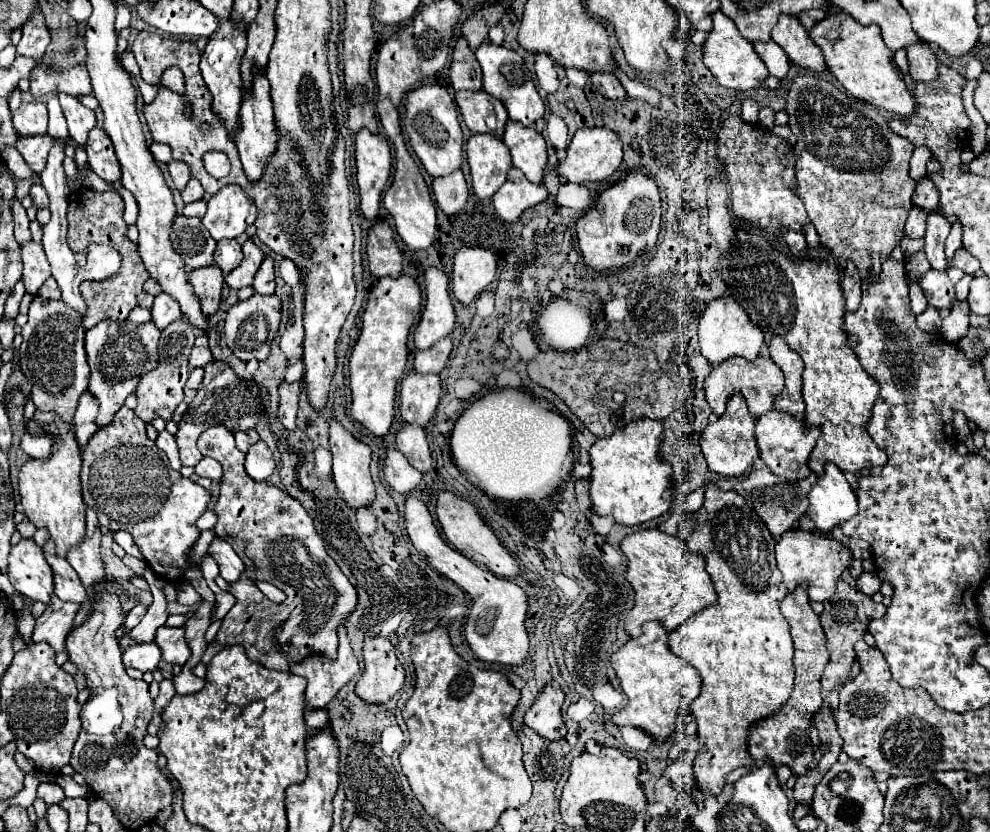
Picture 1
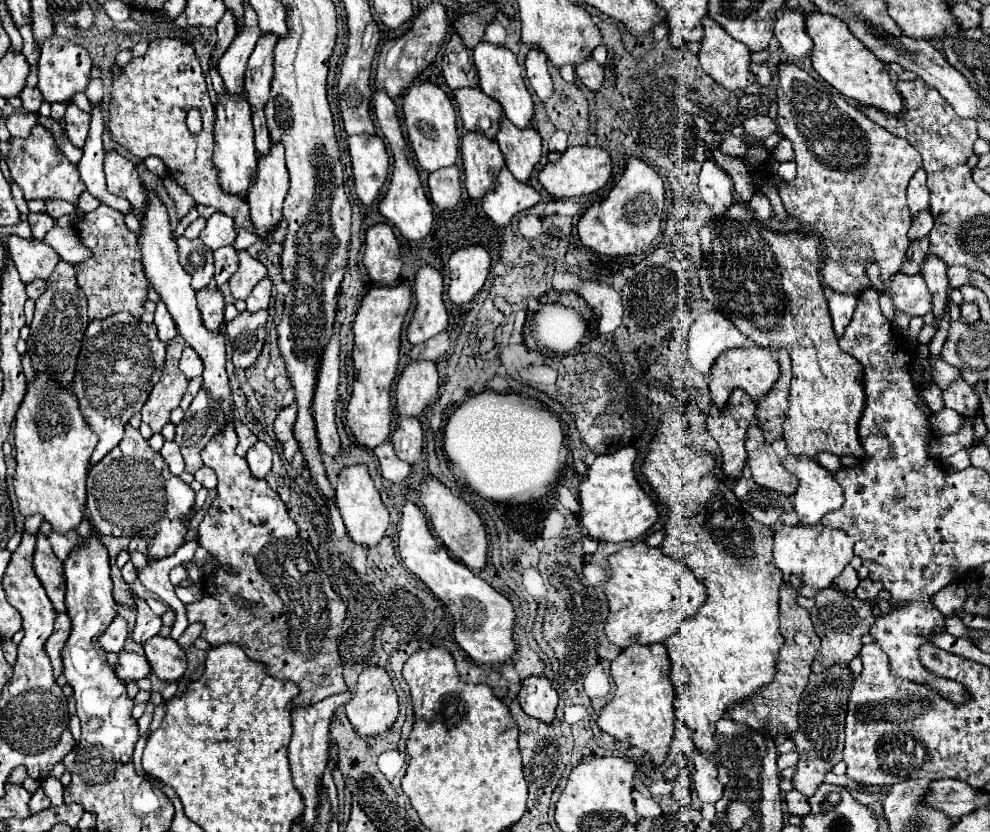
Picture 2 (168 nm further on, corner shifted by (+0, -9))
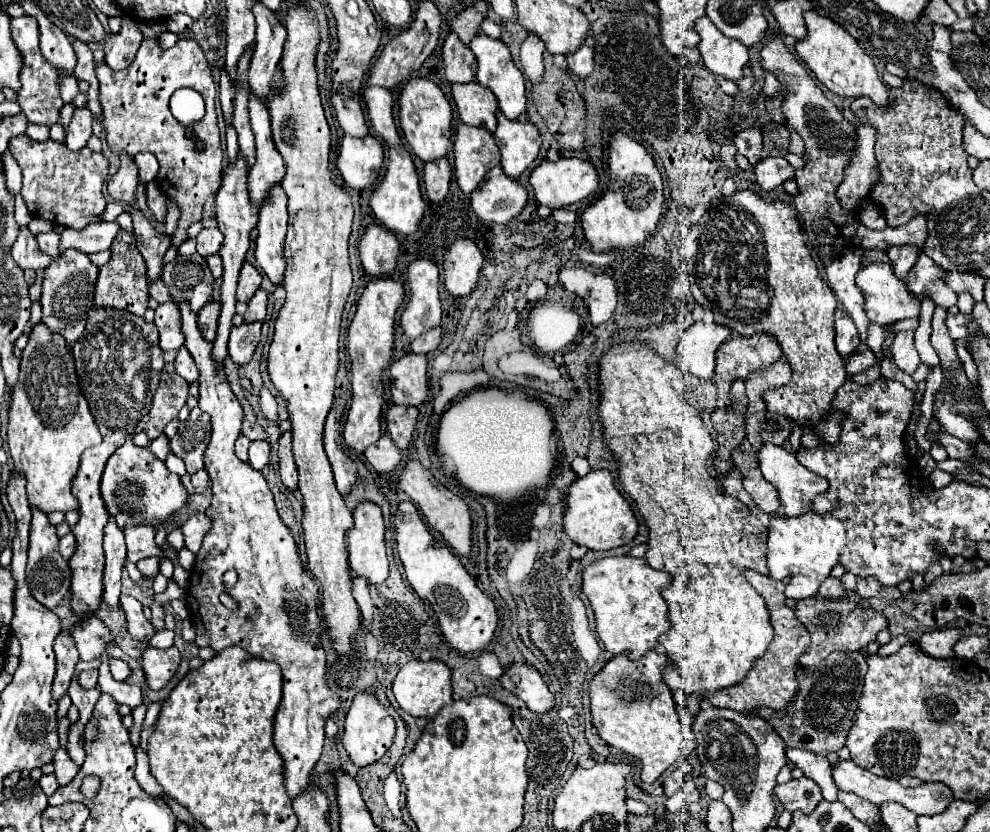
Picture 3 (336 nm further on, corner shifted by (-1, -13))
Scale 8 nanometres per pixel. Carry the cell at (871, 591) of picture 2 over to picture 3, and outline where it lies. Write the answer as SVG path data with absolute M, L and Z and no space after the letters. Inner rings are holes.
M873 576L859 578L857 588L855 588L855 592L857 592L861 598L873 598L873 596L879 594L879 590L881 590L881 584L879 584L879 580L873 578Z

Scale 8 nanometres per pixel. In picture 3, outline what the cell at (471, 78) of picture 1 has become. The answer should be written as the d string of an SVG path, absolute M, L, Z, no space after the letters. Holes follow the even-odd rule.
M449 32L443 40L443 48L441 48L441 56L443 56L443 64L445 64L445 76L447 80L465 84L465 82L473 82L475 80L475 56L473 52L461 44L461 40L457 38L455 32Z

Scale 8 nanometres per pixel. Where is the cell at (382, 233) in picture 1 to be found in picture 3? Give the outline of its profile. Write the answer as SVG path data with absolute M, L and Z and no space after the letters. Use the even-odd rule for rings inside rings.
M369 224L361 242L359 258L367 274L387 276L393 272L399 254L399 242L393 232L381 224Z

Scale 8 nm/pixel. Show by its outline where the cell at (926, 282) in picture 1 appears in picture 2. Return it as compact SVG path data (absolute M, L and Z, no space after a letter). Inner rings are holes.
M898 272L890 282L888 288L894 300L894 308L910 314L910 316L924 316L932 312L932 296L924 284L920 274L908 276Z

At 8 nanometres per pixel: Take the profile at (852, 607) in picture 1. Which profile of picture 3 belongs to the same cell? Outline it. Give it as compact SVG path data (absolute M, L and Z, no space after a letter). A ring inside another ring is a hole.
M817 596L797 602L795 616L809 630L809 636L811 636L809 648L799 658L801 666L815 666L821 662L821 658L837 650L845 650L845 652L863 650L869 642L877 638L877 632L889 626L883 614L857 614L857 604L849 600L825 600Z

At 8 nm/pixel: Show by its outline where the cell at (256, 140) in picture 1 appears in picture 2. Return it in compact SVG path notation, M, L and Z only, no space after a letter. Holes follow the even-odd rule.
M272 142L268 156L258 156L256 176L248 188L250 218L260 238L266 238L282 218L282 202L288 192L288 170L284 166L284 146Z

